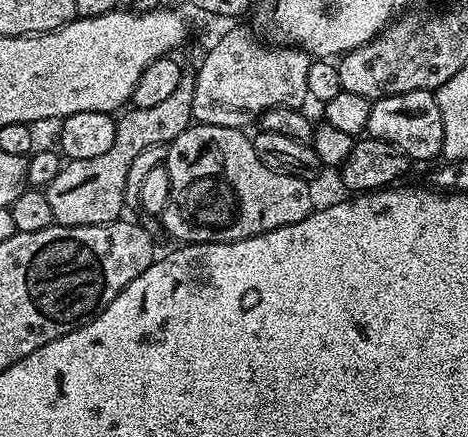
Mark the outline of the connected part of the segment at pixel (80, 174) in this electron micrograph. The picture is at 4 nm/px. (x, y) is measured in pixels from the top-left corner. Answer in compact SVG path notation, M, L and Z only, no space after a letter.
M185 74L181 78L181 86L173 90L170 98L165 98L158 106L132 107L131 112L124 111L117 120L117 138L105 154L98 158L81 158L67 160L61 174L49 182L45 189L49 198L49 206L53 209L55 224L73 226L101 226L112 224L124 215L123 204L127 199L127 175L129 166L141 150L149 150L149 146L168 145L193 123L193 94L195 93L195 77Z

